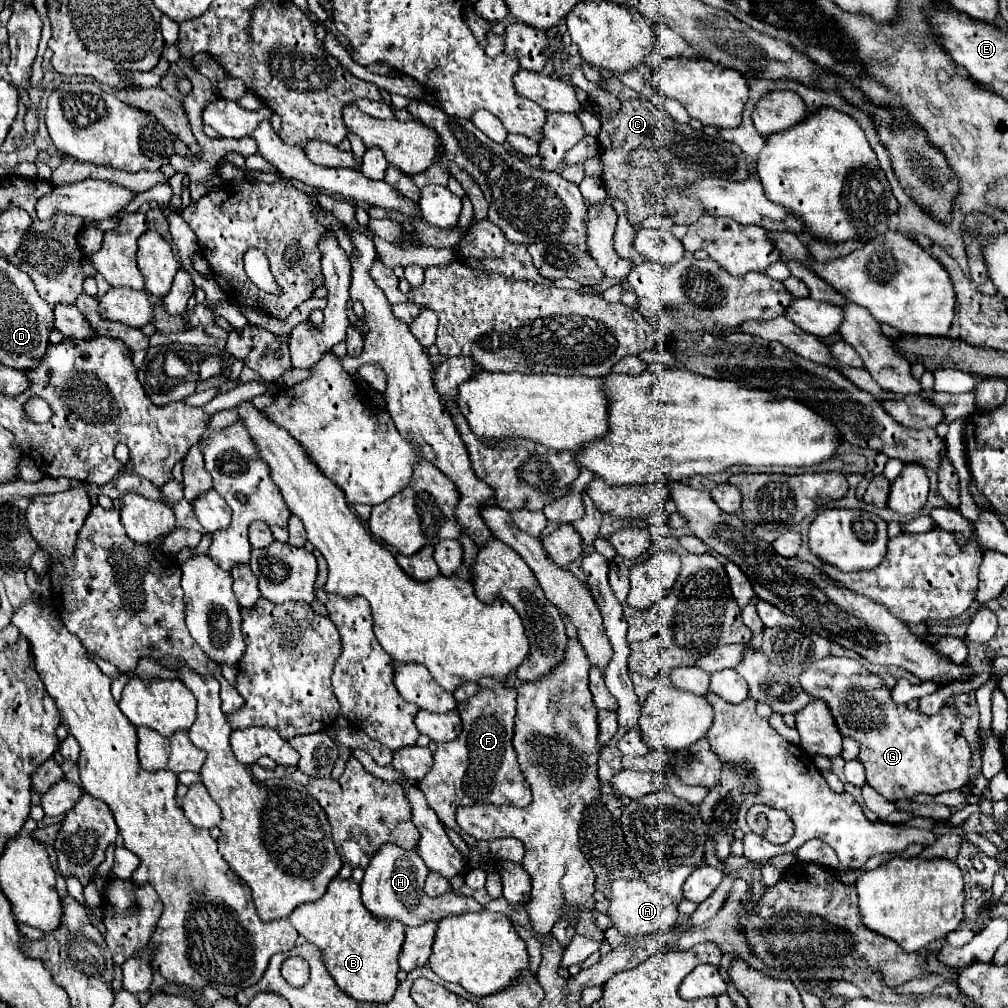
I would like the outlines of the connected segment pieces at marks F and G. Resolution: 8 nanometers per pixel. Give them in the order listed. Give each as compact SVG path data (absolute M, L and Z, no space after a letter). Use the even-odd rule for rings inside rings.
M480 680L476 696L458 704L458 712L464 722L464 730L452 742L438 744L434 752L434 764L428 776L418 782L418 788L426 796L430 808L438 814L440 822L448 828L454 828L468 846L476 846L480 854L490 860L512 860L522 862L524 844L516 838L505 837L494 840L476 840L456 824L454 812L460 806L468 804L510 804L526 808L532 802L532 794L516 762L516 752L512 748L514 736L514 716L516 716L516 688L506 686L498 680Z
M828 656L816 660L800 674L800 686L828 704L834 722L844 738L860 744L858 760L866 770L866 782L886 800L896 802L914 794L938 796L962 788L968 780L970 746L962 736L962 722L956 706L946 704L934 716L896 704L890 688L864 664L850 658Z

